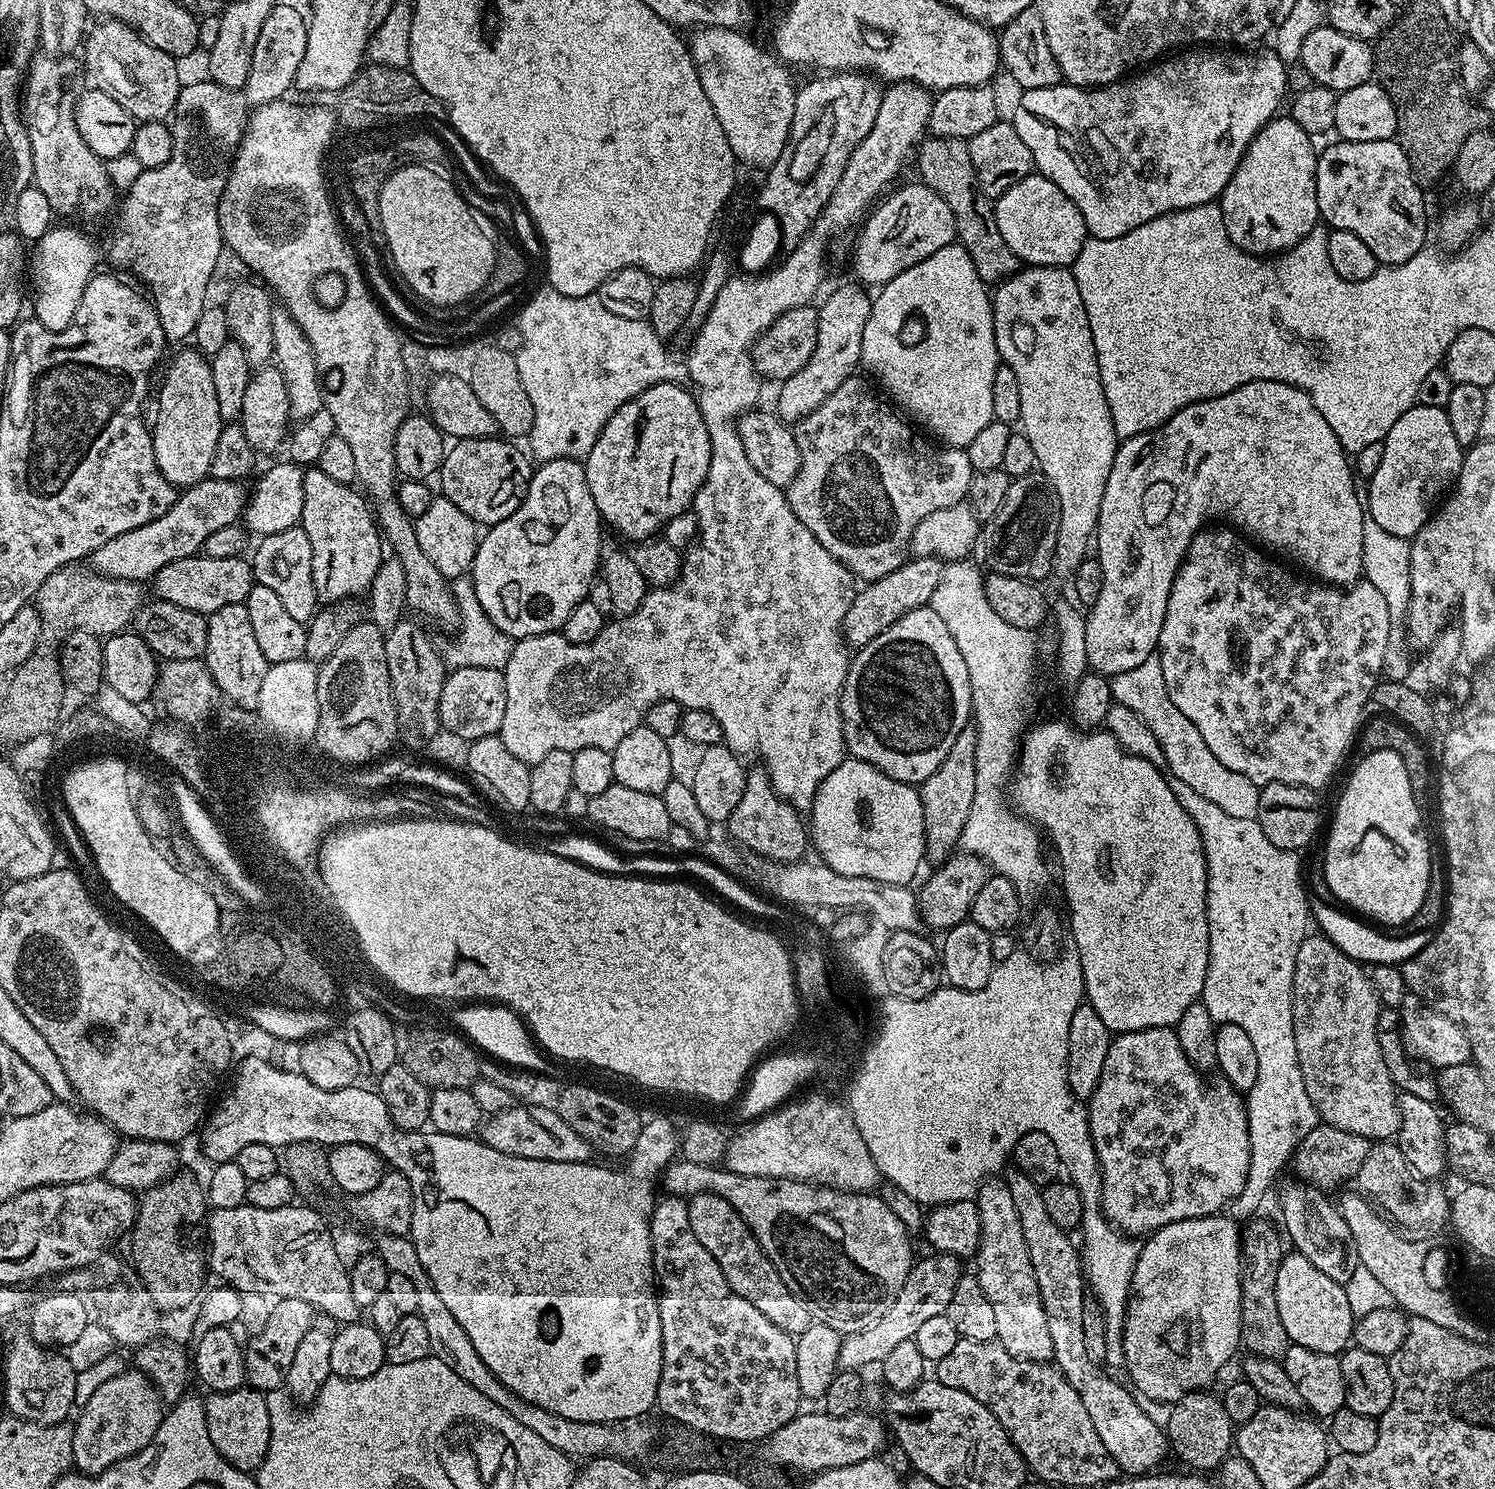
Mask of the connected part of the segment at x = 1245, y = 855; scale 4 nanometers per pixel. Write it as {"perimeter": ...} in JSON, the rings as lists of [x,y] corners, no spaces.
{"perimeter":[[[1168,776],[1168,785],[1170,790],[1174,790],[1174,798],[1178,798],[1182,810],[1186,810],[1186,814],[1190,814],[1194,826],[1198,828],[1198,834],[1202,838],[1202,850],[1206,858],[1206,870],[1208,871],[1206,910],[1208,911],[1210,950],[1208,951],[1208,969],[1206,970],[1202,1002],[1206,1006],[1206,1010],[1210,1010],[1210,1018],[1214,1018],[1217,1026],[1221,1024],[1242,1026],[1242,1030],[1246,1030],[1246,1035],[1249,1036],[1250,1042],[1254,1046],[1254,1054],[1258,1054],[1258,1082],[1254,1082],[1254,1086],[1246,1094],[1248,1133],[1250,1134],[1250,1170],[1246,1176],[1246,1186],[1242,1188],[1242,1194],[1235,1196],[1226,1209],[1226,1214],[1230,1219],[1237,1222],[1247,1222],[1259,1213],[1256,1211],[1263,1206],[1268,1191],[1272,1187],[1274,1187],[1273,1189],[1277,1187],[1276,1179],[1279,1178],[1280,1171],[1283,1170],[1284,1166],[1286,1168],[1289,1165],[1296,1148],[1306,1138],[1306,1134],[1314,1130],[1318,1123],[1316,1107],[1314,1102],[1310,1102],[1310,1094],[1306,1094],[1306,1082],[1302,1080],[1302,1066],[1298,1060],[1298,1045],[1294,1040],[1294,1010],[1292,1009],[1294,962],[1298,958],[1298,946],[1302,946],[1305,936],[1309,935],[1310,932],[1310,928],[1308,928],[1308,924],[1310,926],[1310,897],[1308,898],[1307,894],[1304,893],[1304,880],[1300,877],[1300,858],[1302,858],[1300,852],[1287,852],[1278,846],[1274,846],[1274,842],[1270,842],[1270,838],[1266,838],[1262,826],[1256,819],[1234,818],[1230,814],[1225,814],[1219,806],[1214,806],[1214,802],[1202,798],[1202,794],[1194,794],[1194,790],[1190,790],[1190,786],[1186,786],[1186,782],[1182,782],[1176,776]]]}

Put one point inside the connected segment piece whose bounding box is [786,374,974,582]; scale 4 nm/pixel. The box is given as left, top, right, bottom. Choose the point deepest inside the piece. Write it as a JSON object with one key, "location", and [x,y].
{"location":[866,478]}

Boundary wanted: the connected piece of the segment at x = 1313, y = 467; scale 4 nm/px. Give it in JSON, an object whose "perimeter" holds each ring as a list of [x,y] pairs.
{"perimeter":[[[1255,380],[1254,382],[1246,382],[1238,385],[1234,390],[1230,390],[1221,396],[1215,396],[1209,400],[1200,400],[1197,404],[1186,406],[1182,410],[1175,412],[1169,420],[1158,427],[1153,428],[1150,432],[1140,432],[1136,436],[1129,436],[1119,441],[1116,453],[1114,454],[1114,466],[1110,470],[1110,478],[1106,478],[1106,490],[1102,494],[1102,506],[1098,514],[1098,522],[1096,523],[1096,534],[1094,537],[1094,548],[1098,553],[1098,559],[1102,570],[1104,571],[1104,581],[1102,582],[1102,594],[1098,594],[1098,602],[1094,602],[1086,612],[1084,625],[1086,626],[1086,658],[1088,659],[1088,667],[1091,671],[1100,673],[1101,676],[1114,677],[1122,674],[1122,670],[1134,670],[1134,666],[1146,662],[1146,658],[1150,658],[1158,648],[1160,643],[1160,635],[1162,634],[1162,622],[1166,618],[1166,602],[1170,602],[1170,586],[1174,586],[1174,578],[1176,571],[1180,569],[1184,562],[1184,555],[1188,553],[1190,542],[1196,537],[1197,532],[1201,531],[1209,523],[1211,516],[1228,516],[1232,515],[1230,521],[1233,529],[1239,530],[1245,537],[1251,538],[1257,545],[1263,546],[1269,553],[1275,554],[1277,557],[1283,558],[1285,561],[1293,560],[1297,564],[1297,569],[1305,568],[1305,573],[1311,574],[1317,581],[1333,586],[1351,586],[1361,579],[1364,567],[1362,566],[1362,526],[1366,519],[1366,508],[1362,503],[1362,496],[1356,493],[1357,477],[1354,475],[1353,465],[1350,463],[1349,453],[1345,452],[1344,447],[1340,444],[1340,439],[1334,434],[1334,430],[1330,430],[1330,422],[1326,422],[1326,418],[1322,418],[1322,414],[1318,410],[1318,406],[1314,406],[1314,402],[1300,388],[1295,388],[1292,384],[1287,384],[1281,380]]]}

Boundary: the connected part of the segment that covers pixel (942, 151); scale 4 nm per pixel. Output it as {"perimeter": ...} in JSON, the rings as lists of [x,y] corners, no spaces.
{"perimeter":[[[929,135],[920,140],[914,152],[915,158],[916,168],[920,171],[919,179],[930,190],[938,193],[946,206],[950,206],[956,223],[956,240],[970,254],[974,270],[978,270],[978,278],[982,278],[989,286],[995,286],[1020,271],[1021,260],[1016,257],[1014,250],[1010,250],[1010,246],[1006,246],[1006,241],[998,231],[993,201],[978,186],[967,143],[958,138]]]}

